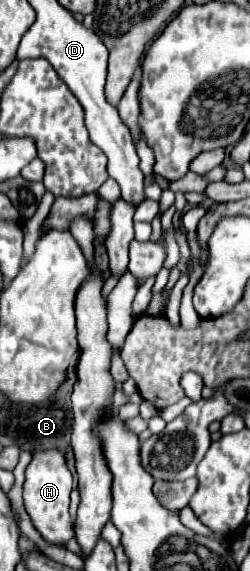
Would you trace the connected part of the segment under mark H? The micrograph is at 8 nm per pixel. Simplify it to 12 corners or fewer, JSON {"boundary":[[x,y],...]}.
{"boundary":[[58,450],[26,468],[24,508],[48,544],[74,538],[72,474]]}

